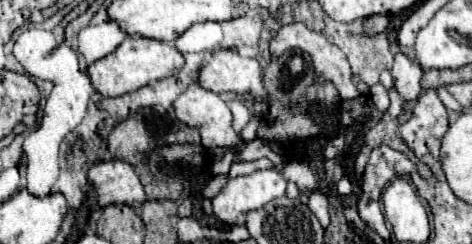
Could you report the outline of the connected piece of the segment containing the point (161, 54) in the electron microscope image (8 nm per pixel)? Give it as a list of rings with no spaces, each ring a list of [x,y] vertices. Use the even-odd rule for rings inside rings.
[[[128,36],[112,54],[90,64],[86,72],[98,94],[102,94],[106,98],[114,98],[114,96],[122,96],[126,92],[134,92],[134,90],[146,86],[150,80],[168,78],[168,76],[176,74],[182,68],[182,64],[184,64],[184,58],[172,44],[142,38],[142,36]]]

